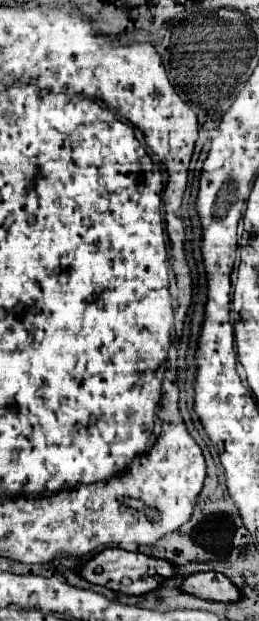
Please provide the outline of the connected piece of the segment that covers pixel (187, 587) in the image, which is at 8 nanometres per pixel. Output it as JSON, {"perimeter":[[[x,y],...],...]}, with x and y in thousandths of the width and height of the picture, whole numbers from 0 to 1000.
{"perimeter":[[[753,921],[722,928],[699,937],[699,953],[815,966],[815,969],[907,969],[923,966],[923,950],[915,944],[876,934],[876,928],[838,924],[838,921]]]}

